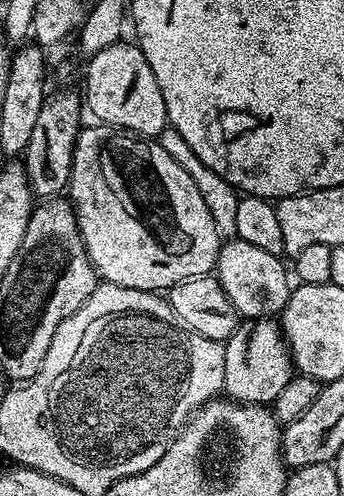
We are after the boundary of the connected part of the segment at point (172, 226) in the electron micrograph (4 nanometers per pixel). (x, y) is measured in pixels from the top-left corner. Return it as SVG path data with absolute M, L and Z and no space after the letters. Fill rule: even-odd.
M85 126L81 130L80 136L77 137L73 151L72 172L69 175L66 191L70 196L72 208L76 211L76 220L84 238L86 253L90 257L92 268L96 271L97 276L105 283L117 283L126 289L164 293L168 288L178 285L182 281L209 274L215 268L216 259L220 256L222 236L202 193L198 193L198 185L194 185L194 177L190 177L190 173L186 173L186 169L182 169L182 165L178 165L178 161L174 161L174 157L170 157L170 153L166 153L166 149L162 149L159 141L153 141L151 138L141 137L139 134L129 133L127 130L117 129L113 126L94 126L96 127Z

